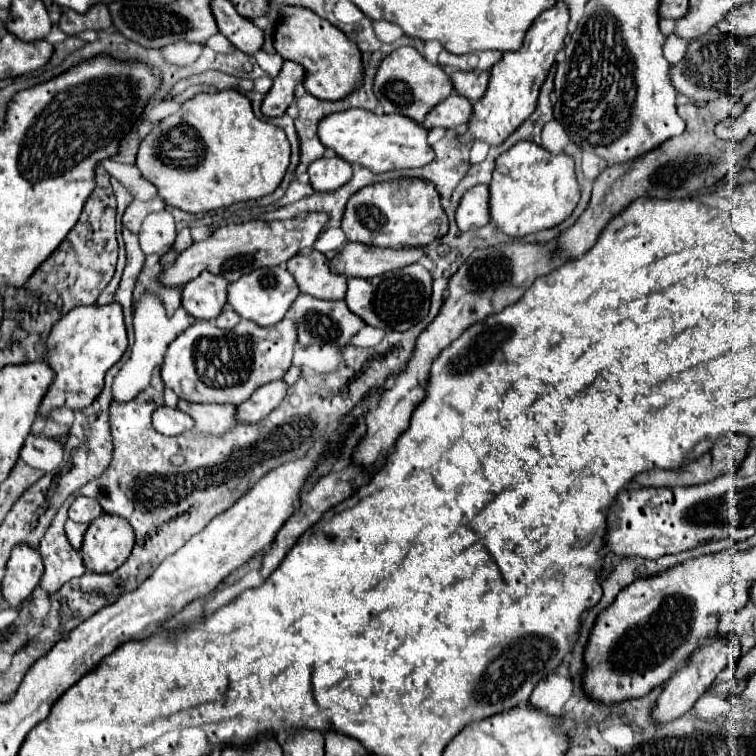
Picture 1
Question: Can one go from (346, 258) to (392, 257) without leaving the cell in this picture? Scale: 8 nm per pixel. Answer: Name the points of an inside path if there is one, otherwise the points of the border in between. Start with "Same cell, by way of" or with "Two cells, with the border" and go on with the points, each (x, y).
Same cell, by way of (352, 266)

